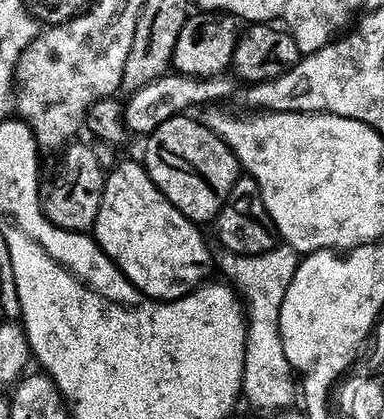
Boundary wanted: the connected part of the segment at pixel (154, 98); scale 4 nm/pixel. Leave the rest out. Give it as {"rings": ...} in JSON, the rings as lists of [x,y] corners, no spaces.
{"rings":[[[174,71],[152,80],[146,86],[132,93],[123,106],[124,123],[131,134],[149,134],[168,118],[177,117],[187,112],[190,107],[199,107],[220,103],[222,99],[239,92],[239,80],[231,74],[220,74],[214,77],[192,77]]]}

